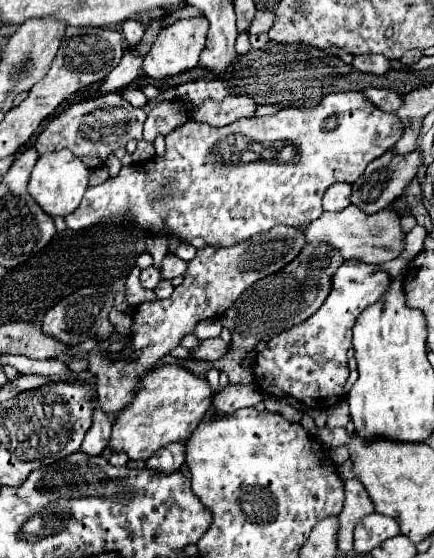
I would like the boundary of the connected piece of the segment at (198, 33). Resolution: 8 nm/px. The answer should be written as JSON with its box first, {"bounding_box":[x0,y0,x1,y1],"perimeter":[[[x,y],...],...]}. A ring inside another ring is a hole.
{"bounding_box":[143,18,207,80],"perimeter":[[[187,18],[187,20],[177,20],[175,24],[163,28],[159,36],[155,38],[149,54],[143,60],[143,72],[145,76],[153,80],[161,80],[167,76],[175,76],[181,72],[187,72],[199,64],[199,54],[205,48],[205,38],[207,38],[207,18]]]}

